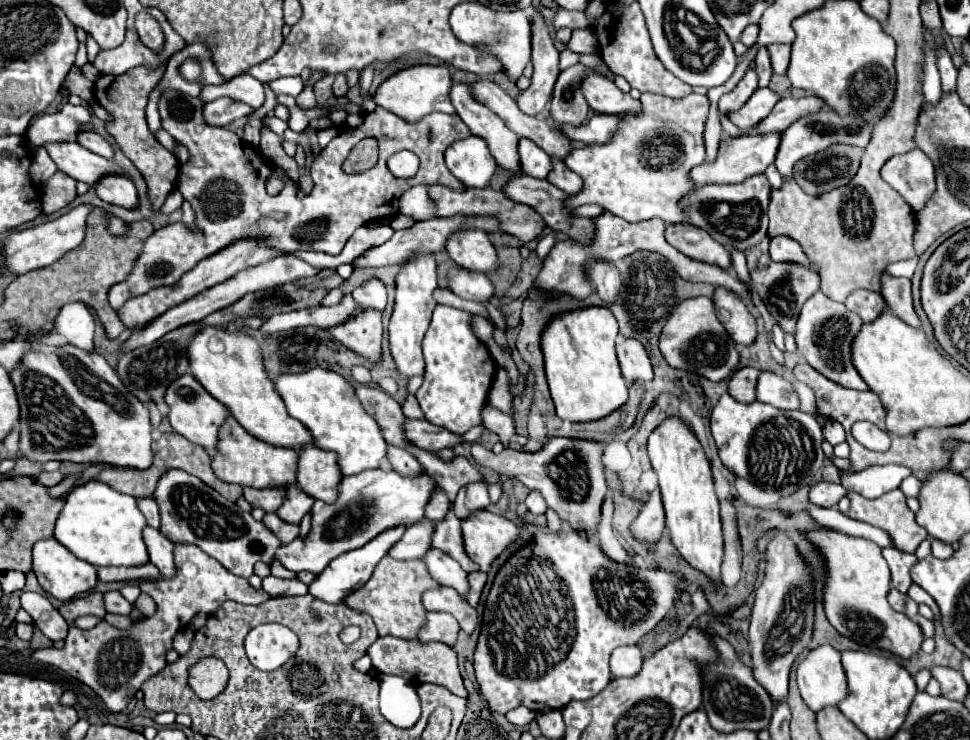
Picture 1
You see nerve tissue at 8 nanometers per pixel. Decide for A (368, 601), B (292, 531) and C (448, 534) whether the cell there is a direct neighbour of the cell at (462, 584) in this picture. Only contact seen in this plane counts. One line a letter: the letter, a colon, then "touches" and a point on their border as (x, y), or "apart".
A: touches (430, 573)
B: apart
C: touches (450, 557)

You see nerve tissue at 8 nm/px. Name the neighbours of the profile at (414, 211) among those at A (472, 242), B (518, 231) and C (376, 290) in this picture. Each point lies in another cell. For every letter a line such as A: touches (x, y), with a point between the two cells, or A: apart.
A: apart
B: touches (430, 200)
C: apart

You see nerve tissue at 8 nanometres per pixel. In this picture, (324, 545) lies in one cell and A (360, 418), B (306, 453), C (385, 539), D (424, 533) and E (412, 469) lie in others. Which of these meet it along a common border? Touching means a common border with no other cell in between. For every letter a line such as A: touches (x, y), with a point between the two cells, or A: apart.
A: touches (362, 471)
B: touches (336, 496)
C: touches (370, 541)
D: touches (415, 523)
E: touches (402, 474)

